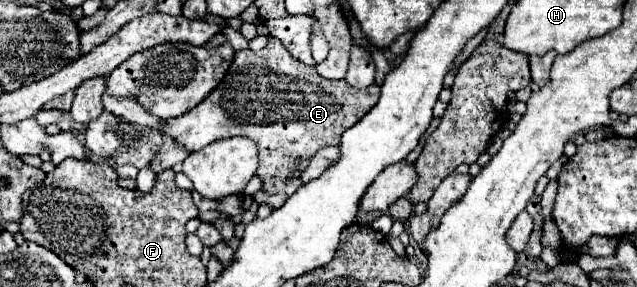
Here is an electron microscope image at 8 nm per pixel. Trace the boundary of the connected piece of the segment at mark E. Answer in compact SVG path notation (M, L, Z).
M270 37L268 47L264 47L262 51L250 51L250 49L236 51L234 63L230 65L230 71L224 75L220 85L192 111L184 113L182 117L168 119L162 133L174 137L176 143L180 147L186 147L188 151L204 149L206 145L218 139L226 139L234 135L252 139L258 147L258 159L260 159L256 175L264 181L260 193L254 195L254 201L258 205L264 203L270 205L272 209L278 209L282 203L286 203L286 199L294 191L302 187L302 167L306 167L314 151L326 145L338 145L342 133L348 127L356 125L376 105L380 97L380 87L376 83L366 87L366 97L354 97L354 93L356 93L354 87L350 87L348 93L346 81L330 81L320 77L314 67L296 61L278 39Z

